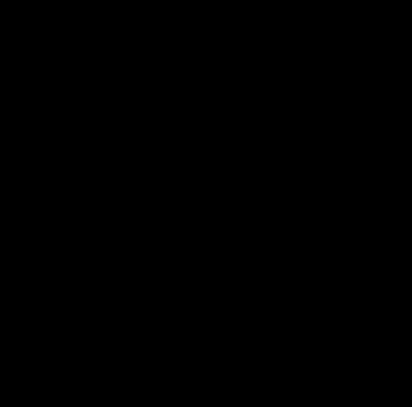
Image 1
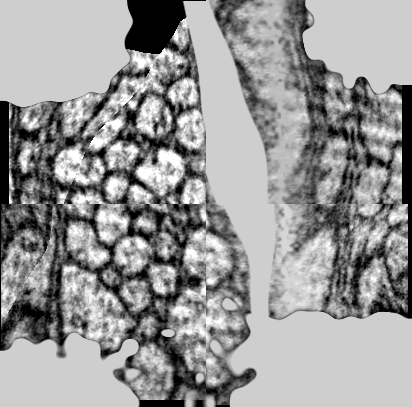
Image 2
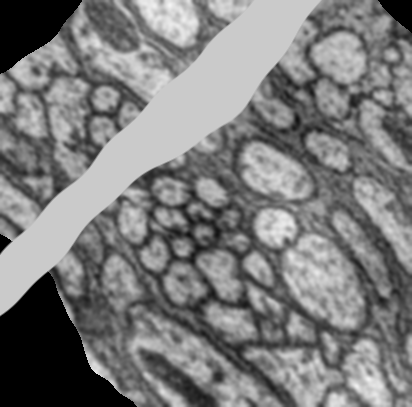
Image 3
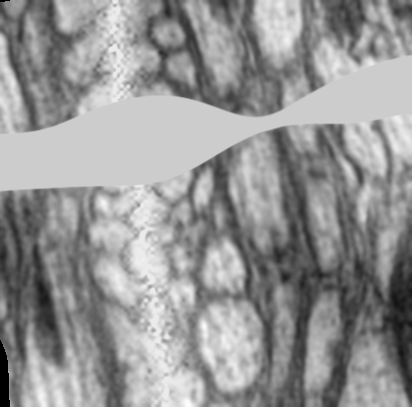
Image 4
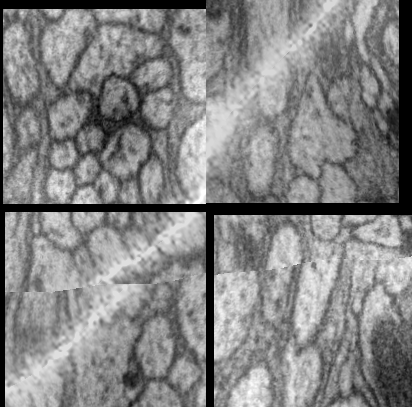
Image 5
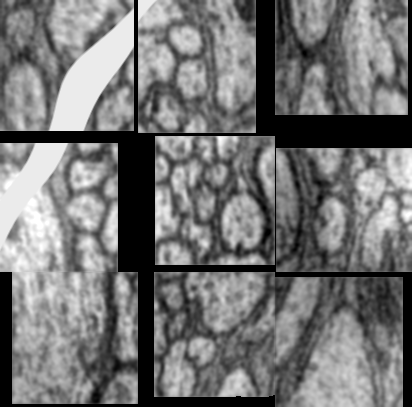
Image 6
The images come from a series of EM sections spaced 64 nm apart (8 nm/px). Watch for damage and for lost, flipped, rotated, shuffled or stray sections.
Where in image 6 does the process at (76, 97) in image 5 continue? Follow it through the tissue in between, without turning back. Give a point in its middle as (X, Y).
(117, 109)

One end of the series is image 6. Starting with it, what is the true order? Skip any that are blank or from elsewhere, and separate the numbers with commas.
6, 3, 4, 2, 5

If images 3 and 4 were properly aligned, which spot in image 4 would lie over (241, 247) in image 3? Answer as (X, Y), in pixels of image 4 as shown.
(183, 274)

